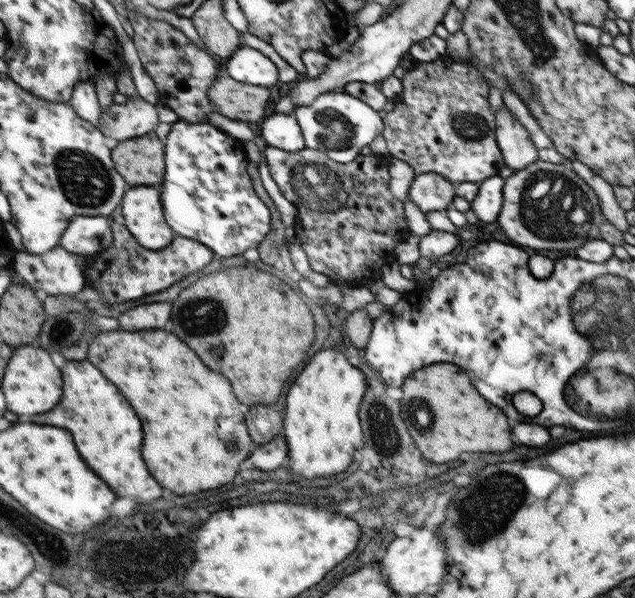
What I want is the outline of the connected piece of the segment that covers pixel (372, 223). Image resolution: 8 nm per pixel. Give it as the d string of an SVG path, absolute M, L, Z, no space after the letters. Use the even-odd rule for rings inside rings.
M267 146L264 152L271 177L277 183L285 198L298 209L298 219L294 225L297 235L296 243L299 243L303 251L307 254L309 265L315 272L315 276L325 274L330 279L330 285L340 285L341 287L367 285L369 281L379 280L381 269L396 261L395 247L407 237L409 232L409 227L407 227L407 223L405 223L404 202L395 199L391 191L389 191L389 181L391 179L389 175L389 161L391 157L383 154L365 156L359 154L352 162L343 164L329 159L327 154L316 149L303 149L303 151L297 151L297 153L287 153L287 151L283 151L283 149ZM353 197L355 197L355 207L349 207L349 199L353 199Z

